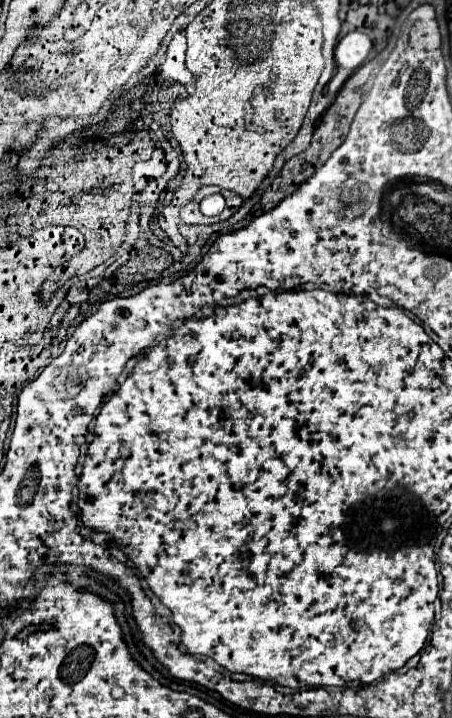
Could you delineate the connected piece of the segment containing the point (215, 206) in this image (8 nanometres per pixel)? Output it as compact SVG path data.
M217 193L217 195L209 195L201 201L201 213L205 217L217 217L221 211L225 209L225 199Z

